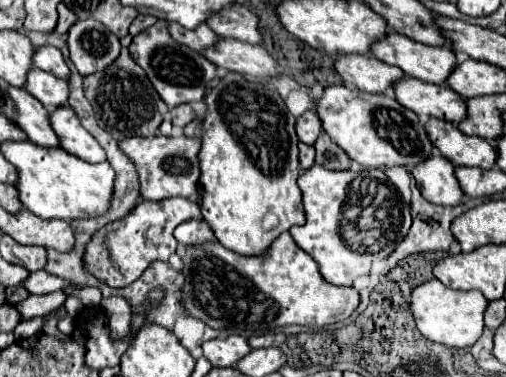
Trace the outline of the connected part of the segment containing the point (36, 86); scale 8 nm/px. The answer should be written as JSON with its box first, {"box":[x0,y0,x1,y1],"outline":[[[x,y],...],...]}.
{"box":[25,67,69,111],"outline":[[[37,67],[29,69],[25,91],[29,91],[35,99],[39,99],[47,111],[55,109],[57,105],[63,105],[69,95],[65,79],[59,79],[53,73],[45,73]]]}

